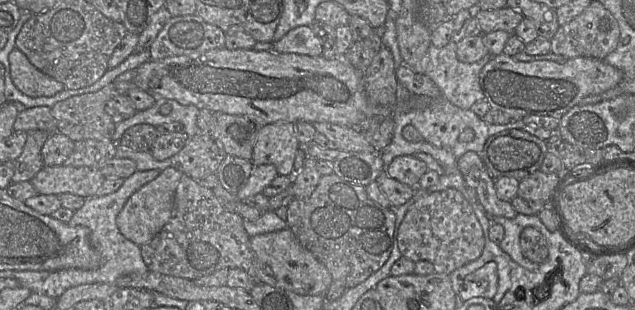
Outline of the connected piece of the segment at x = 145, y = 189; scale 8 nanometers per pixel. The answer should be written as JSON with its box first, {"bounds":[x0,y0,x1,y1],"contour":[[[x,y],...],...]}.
{"bounds":[116,168,185,246],"contour":[[[173,168],[161,170],[152,181],[133,193],[116,218],[116,224],[123,236],[139,246],[152,240],[168,223],[173,214],[175,192],[185,175]]]}

